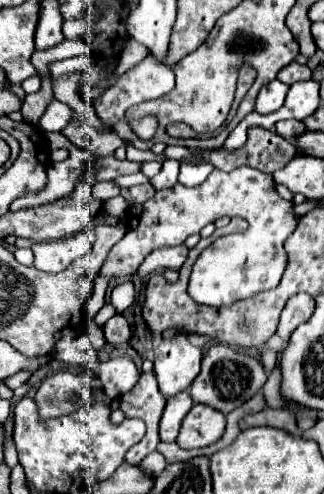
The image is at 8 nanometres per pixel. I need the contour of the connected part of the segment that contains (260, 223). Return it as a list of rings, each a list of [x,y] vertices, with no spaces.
[[[237,168],[233,172],[213,170],[207,180],[195,188],[175,184],[173,188],[159,190],[155,196],[137,208],[127,212],[129,230],[107,254],[99,274],[111,278],[133,278],[139,272],[143,260],[159,248],[179,246],[191,234],[199,234],[203,226],[215,222],[221,216],[241,216],[249,222],[249,228],[241,236],[215,240],[193,264],[191,274],[191,298],[207,306],[227,306],[259,292],[273,290],[287,266],[287,252],[283,248],[285,238],[293,232],[297,216],[291,214],[293,202],[283,200],[273,190],[273,178],[253,168]]]

